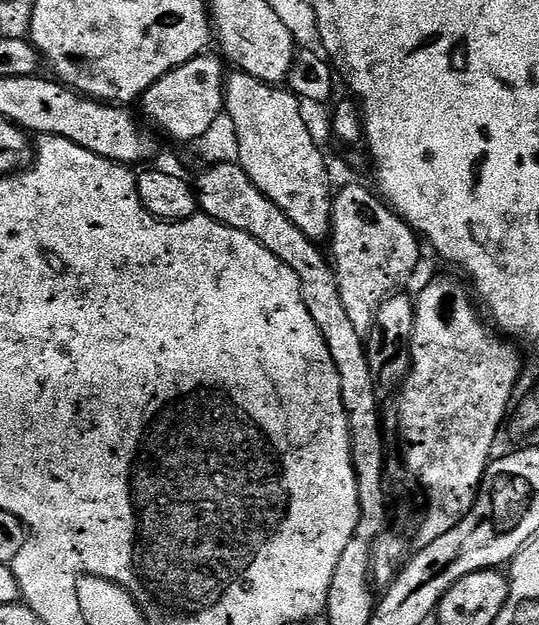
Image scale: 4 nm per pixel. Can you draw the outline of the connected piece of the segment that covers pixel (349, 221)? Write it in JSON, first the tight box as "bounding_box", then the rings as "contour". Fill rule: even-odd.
{"bounding_box":[330,182,421,337],"contour":[[[357,182],[346,186],[333,195],[330,256],[334,261],[336,285],[338,294],[342,294],[342,306],[346,310],[346,315],[350,317],[350,322],[354,322],[354,330],[360,336],[367,337],[372,331],[376,311],[399,289],[396,288],[399,284],[407,282],[408,275],[419,266],[421,241],[417,233],[413,232],[411,226],[397,212],[393,212],[371,187],[363,188],[362,184]]]}

